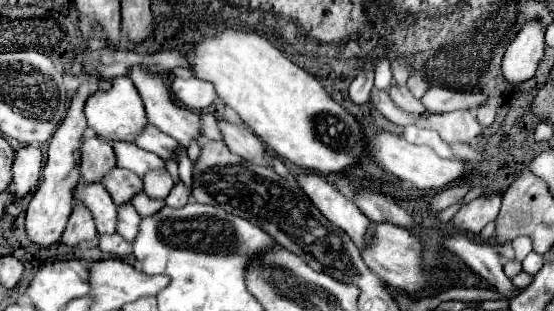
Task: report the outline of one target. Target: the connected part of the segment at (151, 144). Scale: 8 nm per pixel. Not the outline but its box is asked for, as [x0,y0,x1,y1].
[133,125,177,159]

